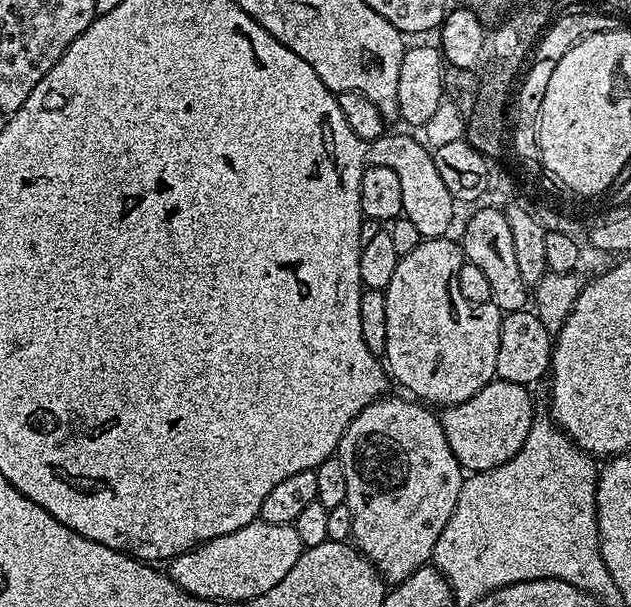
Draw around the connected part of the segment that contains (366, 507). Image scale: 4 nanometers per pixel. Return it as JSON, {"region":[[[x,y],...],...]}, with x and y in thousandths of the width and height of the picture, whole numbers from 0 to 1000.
{"region":[[[607,654],[583,667],[555,695],[536,728],[532,755],[545,766],[545,786],[552,791],[547,829],[558,839],[559,900],[585,921],[613,962],[623,964],[688,921],[691,891],[697,891],[697,878],[704,878],[710,852],[723,839],[735,773],[716,746],[710,720],[704,720],[699,689],[686,684],[680,669],[648,656],[618,656]]]}

